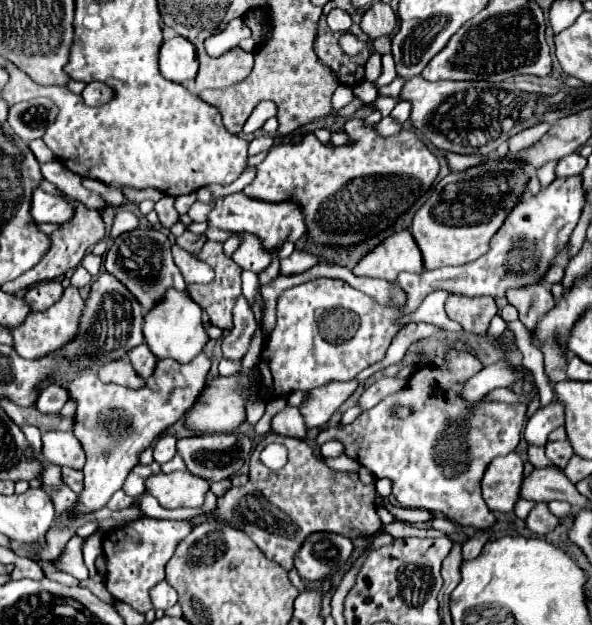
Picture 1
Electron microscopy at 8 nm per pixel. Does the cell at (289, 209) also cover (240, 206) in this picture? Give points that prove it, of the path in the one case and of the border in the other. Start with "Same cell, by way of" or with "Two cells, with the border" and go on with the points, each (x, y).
Same cell, by way of (265, 209)

